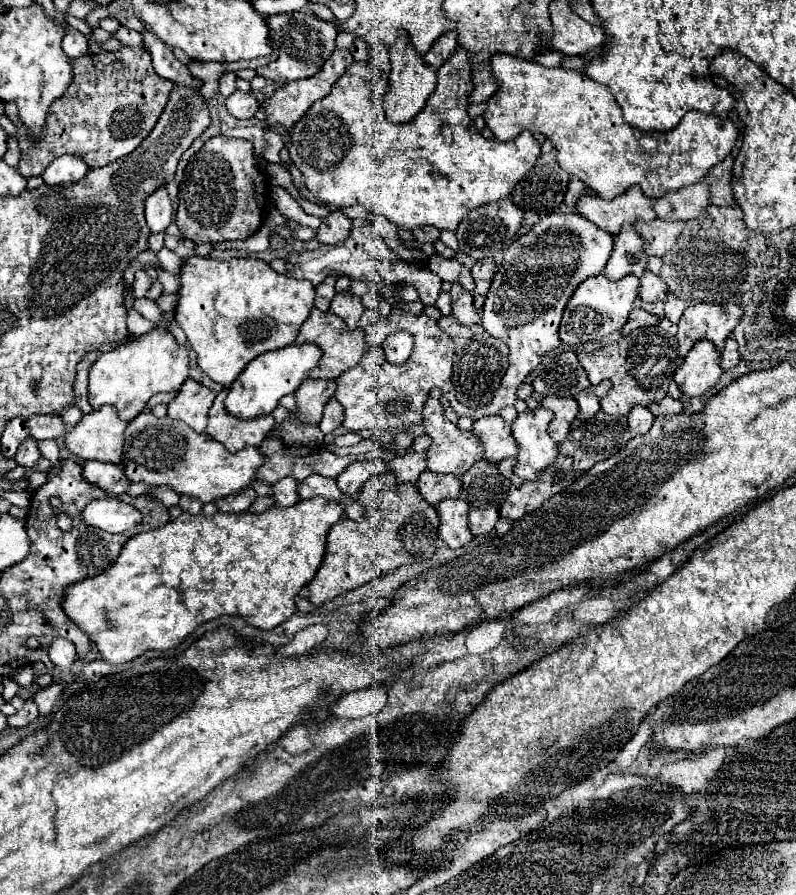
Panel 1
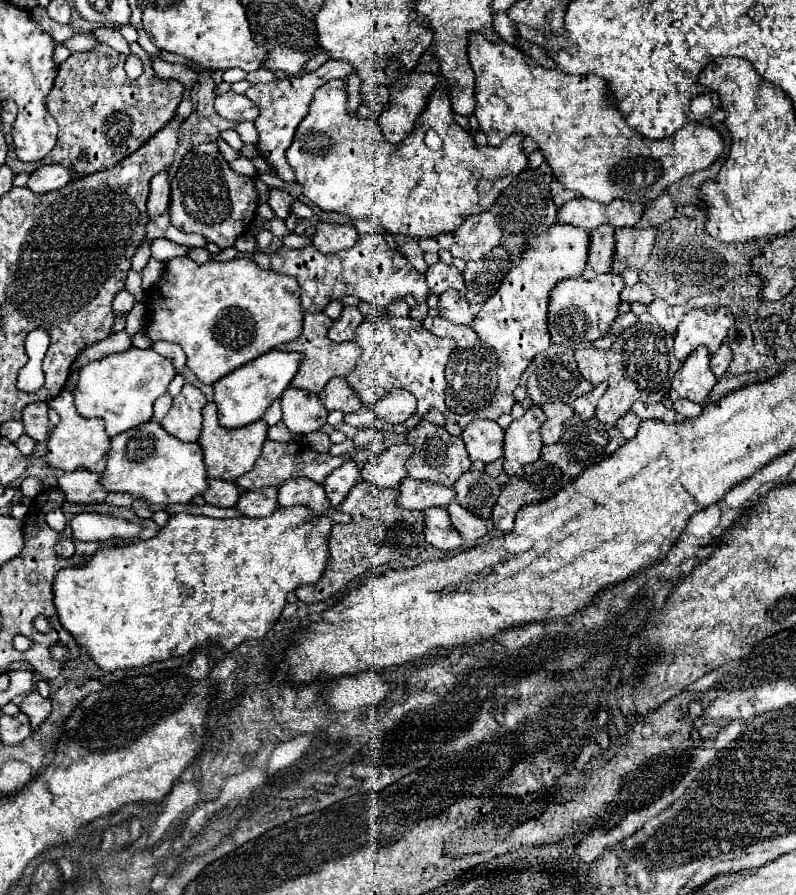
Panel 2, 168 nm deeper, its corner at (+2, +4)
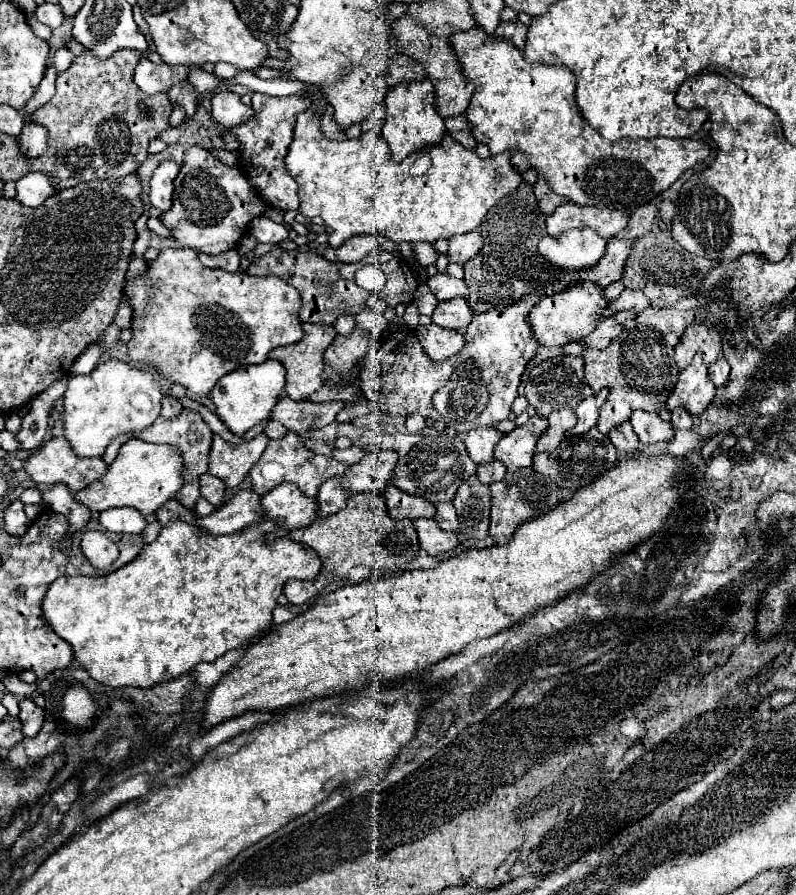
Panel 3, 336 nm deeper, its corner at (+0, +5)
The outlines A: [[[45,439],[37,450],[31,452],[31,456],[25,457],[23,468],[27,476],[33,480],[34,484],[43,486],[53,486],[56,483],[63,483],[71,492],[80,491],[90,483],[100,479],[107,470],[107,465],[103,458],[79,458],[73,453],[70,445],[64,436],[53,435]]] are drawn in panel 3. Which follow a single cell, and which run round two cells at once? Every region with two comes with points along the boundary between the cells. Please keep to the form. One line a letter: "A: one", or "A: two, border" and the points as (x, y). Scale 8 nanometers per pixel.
A: one

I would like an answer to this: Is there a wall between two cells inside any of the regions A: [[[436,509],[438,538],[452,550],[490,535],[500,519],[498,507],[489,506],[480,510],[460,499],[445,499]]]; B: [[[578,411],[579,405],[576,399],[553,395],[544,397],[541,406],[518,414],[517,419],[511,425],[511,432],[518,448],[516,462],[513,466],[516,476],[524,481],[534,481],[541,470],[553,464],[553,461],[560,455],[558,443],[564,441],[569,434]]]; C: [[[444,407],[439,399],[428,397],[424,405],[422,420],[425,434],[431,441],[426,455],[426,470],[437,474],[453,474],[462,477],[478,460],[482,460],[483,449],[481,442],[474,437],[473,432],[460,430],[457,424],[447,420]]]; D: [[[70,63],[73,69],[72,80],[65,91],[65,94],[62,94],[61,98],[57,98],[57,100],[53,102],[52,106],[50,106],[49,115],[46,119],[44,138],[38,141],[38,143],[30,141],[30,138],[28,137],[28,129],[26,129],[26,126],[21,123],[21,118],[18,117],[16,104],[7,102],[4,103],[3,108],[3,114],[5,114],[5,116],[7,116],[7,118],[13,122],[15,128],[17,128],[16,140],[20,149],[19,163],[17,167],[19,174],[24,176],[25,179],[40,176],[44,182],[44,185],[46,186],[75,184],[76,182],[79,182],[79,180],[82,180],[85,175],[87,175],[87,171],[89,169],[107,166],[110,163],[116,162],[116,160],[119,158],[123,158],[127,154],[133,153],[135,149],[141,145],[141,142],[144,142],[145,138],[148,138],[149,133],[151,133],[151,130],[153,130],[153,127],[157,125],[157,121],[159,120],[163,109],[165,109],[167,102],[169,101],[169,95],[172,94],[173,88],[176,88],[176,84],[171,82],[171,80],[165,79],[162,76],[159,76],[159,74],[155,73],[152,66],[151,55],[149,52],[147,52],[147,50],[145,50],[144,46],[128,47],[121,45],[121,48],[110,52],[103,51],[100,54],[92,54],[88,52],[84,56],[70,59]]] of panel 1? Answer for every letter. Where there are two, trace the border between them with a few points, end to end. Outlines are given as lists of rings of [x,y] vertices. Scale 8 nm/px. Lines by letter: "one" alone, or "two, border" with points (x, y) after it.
A: two, border (470, 507), (467, 510), (468, 530), (475, 538)
B: two, border (541, 406), (547, 408), (553, 414), (547, 427), (547, 433), (557, 443)
C: one
D: two, border (89, 168), (77, 156), (63, 154), (57, 157), (40, 174), (41, 176)

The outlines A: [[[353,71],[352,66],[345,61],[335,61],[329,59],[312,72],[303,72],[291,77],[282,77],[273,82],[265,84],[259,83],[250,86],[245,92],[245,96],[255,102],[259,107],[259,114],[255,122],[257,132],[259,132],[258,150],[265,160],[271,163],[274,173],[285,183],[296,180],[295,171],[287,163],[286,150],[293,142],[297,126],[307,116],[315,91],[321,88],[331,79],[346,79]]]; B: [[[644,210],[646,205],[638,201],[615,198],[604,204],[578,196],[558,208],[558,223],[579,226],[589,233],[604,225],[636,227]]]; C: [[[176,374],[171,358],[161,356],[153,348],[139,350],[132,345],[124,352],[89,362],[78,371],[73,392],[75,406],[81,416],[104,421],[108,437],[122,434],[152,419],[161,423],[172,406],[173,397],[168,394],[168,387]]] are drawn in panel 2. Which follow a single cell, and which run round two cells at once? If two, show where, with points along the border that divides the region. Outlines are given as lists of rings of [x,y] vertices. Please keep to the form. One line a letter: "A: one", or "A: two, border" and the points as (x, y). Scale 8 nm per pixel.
A: one
B: one
C: two, border (167, 393), (163, 393), (153, 403), (153, 418)

